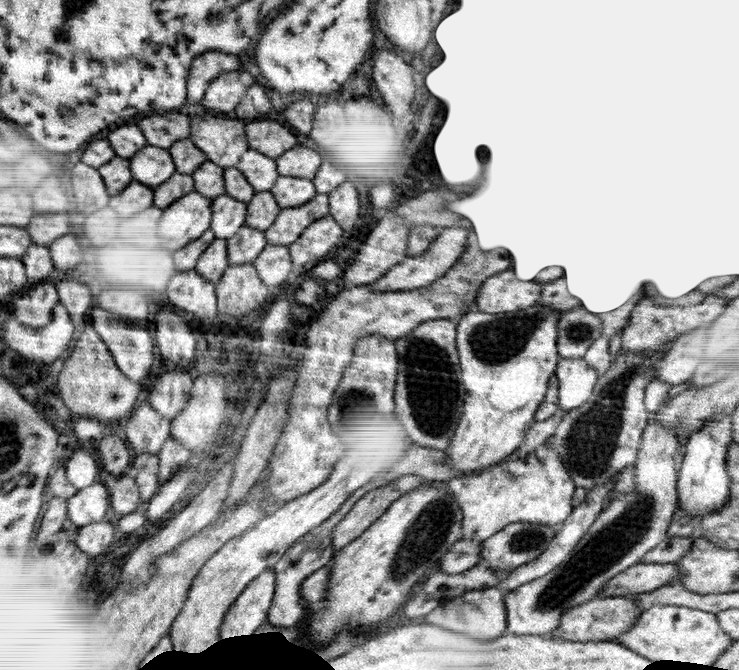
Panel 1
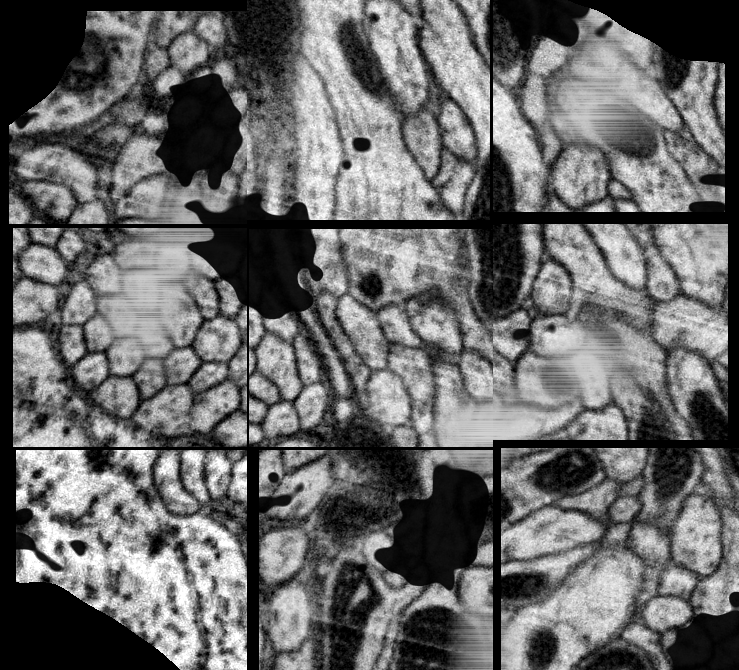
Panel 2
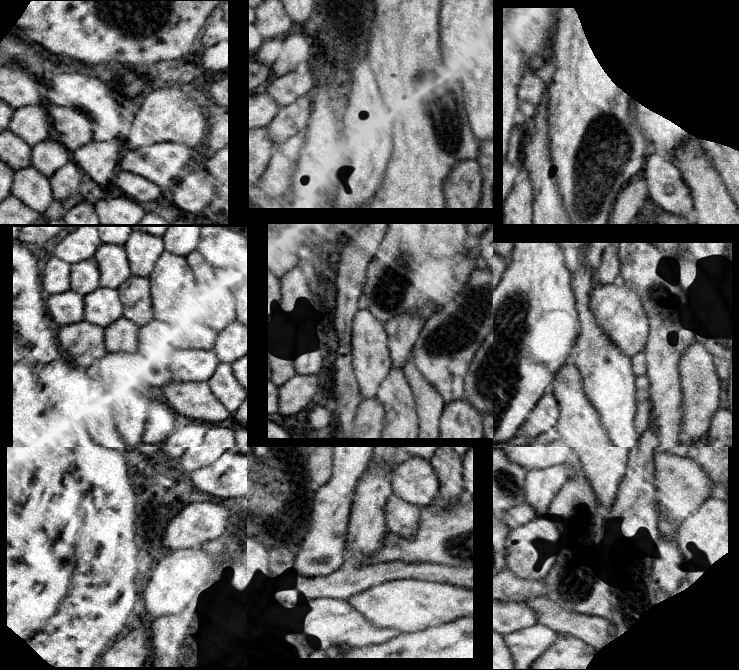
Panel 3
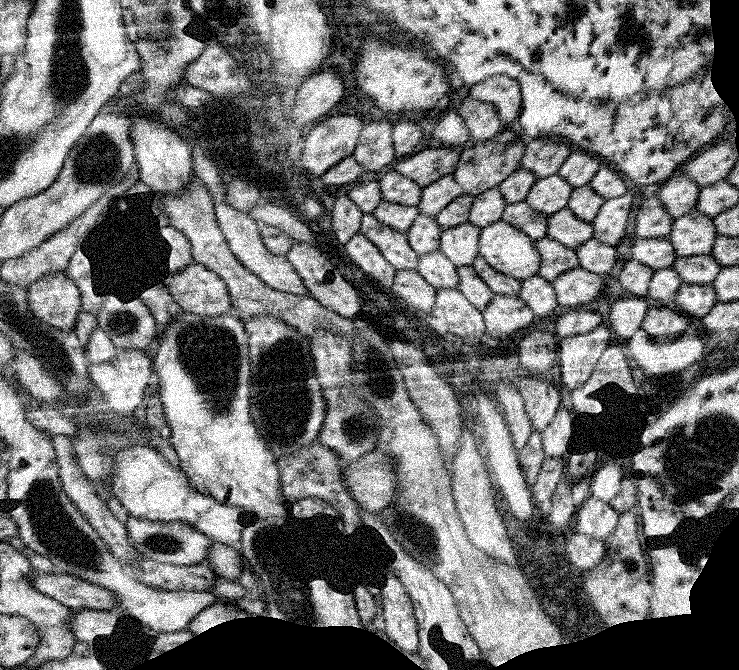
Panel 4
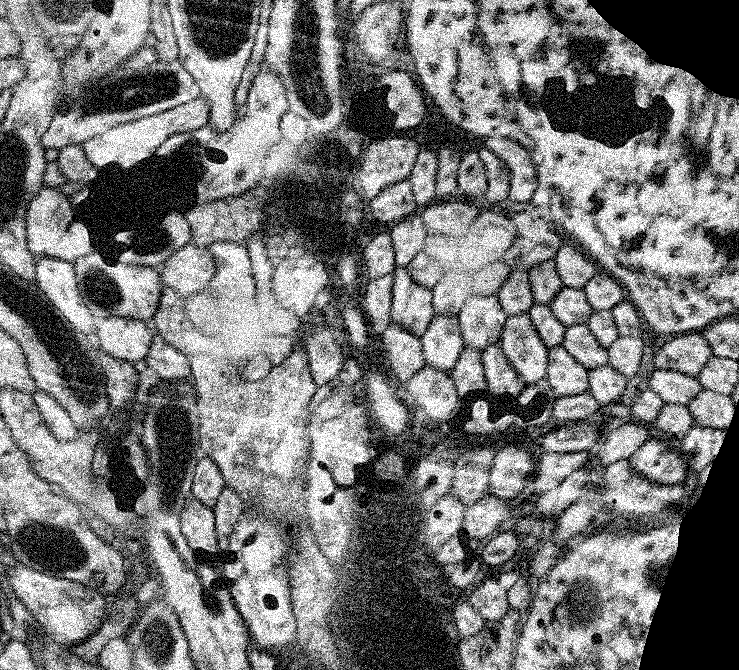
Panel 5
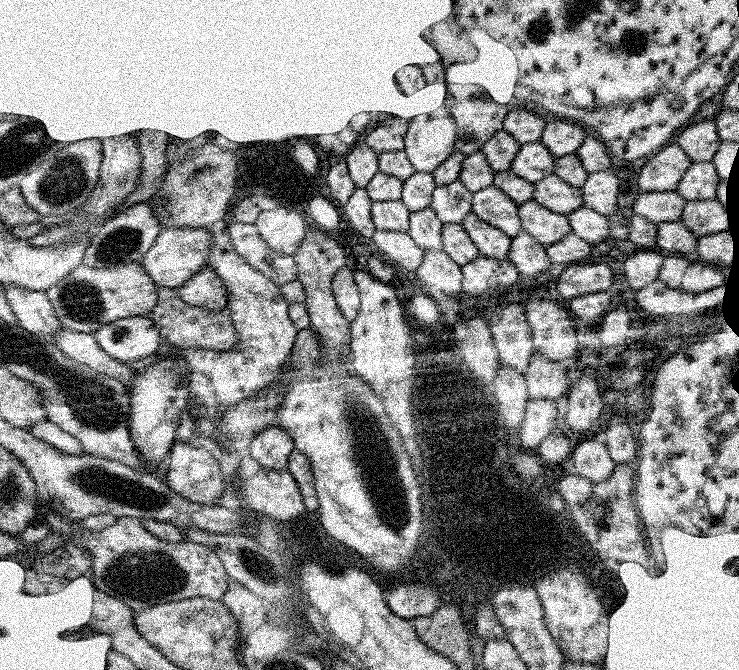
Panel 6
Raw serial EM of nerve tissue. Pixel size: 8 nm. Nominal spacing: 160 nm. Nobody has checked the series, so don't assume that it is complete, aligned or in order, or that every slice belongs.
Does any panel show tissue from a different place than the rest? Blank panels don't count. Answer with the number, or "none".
none

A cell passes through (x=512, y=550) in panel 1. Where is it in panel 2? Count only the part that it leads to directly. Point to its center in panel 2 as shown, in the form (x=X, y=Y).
(x=581, y=176)

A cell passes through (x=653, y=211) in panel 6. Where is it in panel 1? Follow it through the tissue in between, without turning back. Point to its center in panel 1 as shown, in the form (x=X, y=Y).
(x=42, y=229)

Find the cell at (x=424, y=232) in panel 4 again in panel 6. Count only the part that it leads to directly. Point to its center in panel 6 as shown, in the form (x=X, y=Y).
(x=417, y=193)

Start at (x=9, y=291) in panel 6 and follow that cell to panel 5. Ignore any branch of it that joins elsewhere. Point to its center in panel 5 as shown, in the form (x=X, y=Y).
(x=56, y=279)

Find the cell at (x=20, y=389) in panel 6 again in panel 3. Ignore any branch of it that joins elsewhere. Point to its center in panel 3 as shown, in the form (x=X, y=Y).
(x=680, y=483)

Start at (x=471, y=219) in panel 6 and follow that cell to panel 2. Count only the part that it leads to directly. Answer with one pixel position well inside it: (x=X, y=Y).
(x=202, y=290)

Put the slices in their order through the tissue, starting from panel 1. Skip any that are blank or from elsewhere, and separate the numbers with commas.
1, 4, 3, 2, 5, 6

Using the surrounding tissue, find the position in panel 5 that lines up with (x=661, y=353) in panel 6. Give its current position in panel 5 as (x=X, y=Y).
(x=597, y=524)

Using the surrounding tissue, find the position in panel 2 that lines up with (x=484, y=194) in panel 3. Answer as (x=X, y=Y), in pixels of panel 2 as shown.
(x=432, y=134)

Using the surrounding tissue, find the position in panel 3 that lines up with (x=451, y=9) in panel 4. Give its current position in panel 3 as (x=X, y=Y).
(x=74, y=508)

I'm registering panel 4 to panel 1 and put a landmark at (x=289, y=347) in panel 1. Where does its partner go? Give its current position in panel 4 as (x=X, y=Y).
(x=426, y=368)

